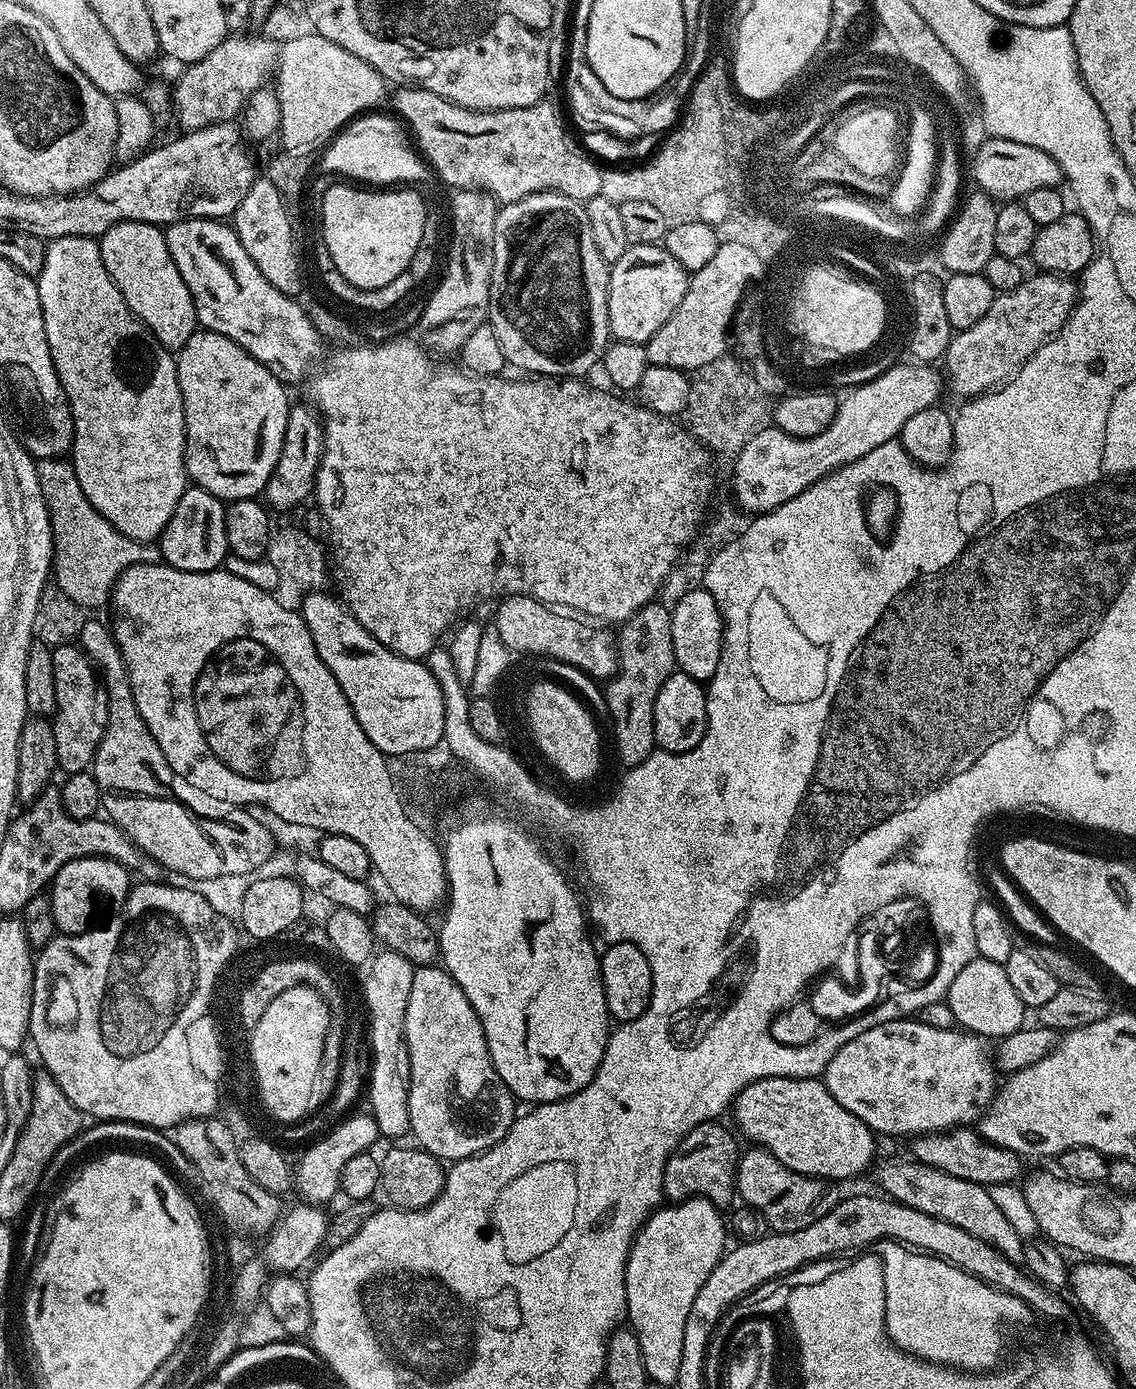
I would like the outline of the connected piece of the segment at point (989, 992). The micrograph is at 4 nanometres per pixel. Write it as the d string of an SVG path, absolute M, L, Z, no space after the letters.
M981 956L966 962L958 978L950 982L946 999L950 1010L954 1010L956 1024L963 1031L971 1032L981 1038L989 1038L988 1036L1003 1038L1025 1027L1026 1009L1022 998L1018 998L1010 982L1007 967L998 962L990 962Z

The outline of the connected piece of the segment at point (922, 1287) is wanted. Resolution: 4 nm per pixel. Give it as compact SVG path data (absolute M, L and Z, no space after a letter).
M884 1240L884 1251L878 1255L885 1282L885 1328L889 1336L896 1336L904 1348L912 1348L912 1352L920 1352L920 1356L952 1360L952 1364L964 1364L964 1368L984 1368L984 1364L992 1364L996 1352L1000 1352L1000 1324L1028 1320L1029 1312L1024 1312L1028 1305L1025 1300L980 1280L940 1256L913 1250L897 1240Z

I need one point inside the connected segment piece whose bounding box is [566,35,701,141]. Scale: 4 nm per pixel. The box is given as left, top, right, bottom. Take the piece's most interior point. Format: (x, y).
(601, 108)

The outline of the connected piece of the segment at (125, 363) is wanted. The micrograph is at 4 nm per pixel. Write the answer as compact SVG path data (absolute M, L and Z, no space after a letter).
M63 236L57 240L47 241L44 249L44 265L40 275L35 277L38 298L42 302L42 318L46 322L46 342L50 342L50 358L56 367L58 378L62 382L62 390L68 399L72 411L72 451L70 463L77 474L78 483L89 499L90 506L109 520L126 538L134 538L141 542L159 541L166 522L170 522L170 514L178 506L178 498L182 498L185 488L189 487L188 472L184 468L184 407L182 406L182 390L178 390L178 374L176 373L176 356L167 348L163 348L154 338L154 334L142 320L126 306L118 286L110 278L106 266L102 262L99 243L91 236Z

